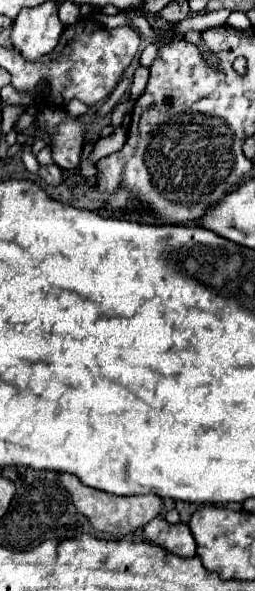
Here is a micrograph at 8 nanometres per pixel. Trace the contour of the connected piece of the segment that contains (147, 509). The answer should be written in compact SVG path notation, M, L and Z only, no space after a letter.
M62 473L60 481L68 489L78 513L86 515L90 519L90 523L94 525L94 529L110 533L114 537L122 537L126 533L132 533L132 531L144 527L148 521L162 515L162 511L164 511L162 499L152 493L150 495L136 495L136 497L118 497L118 495L110 495L110 493L92 489L88 485L84 485L76 475L70 475L70 473Z

